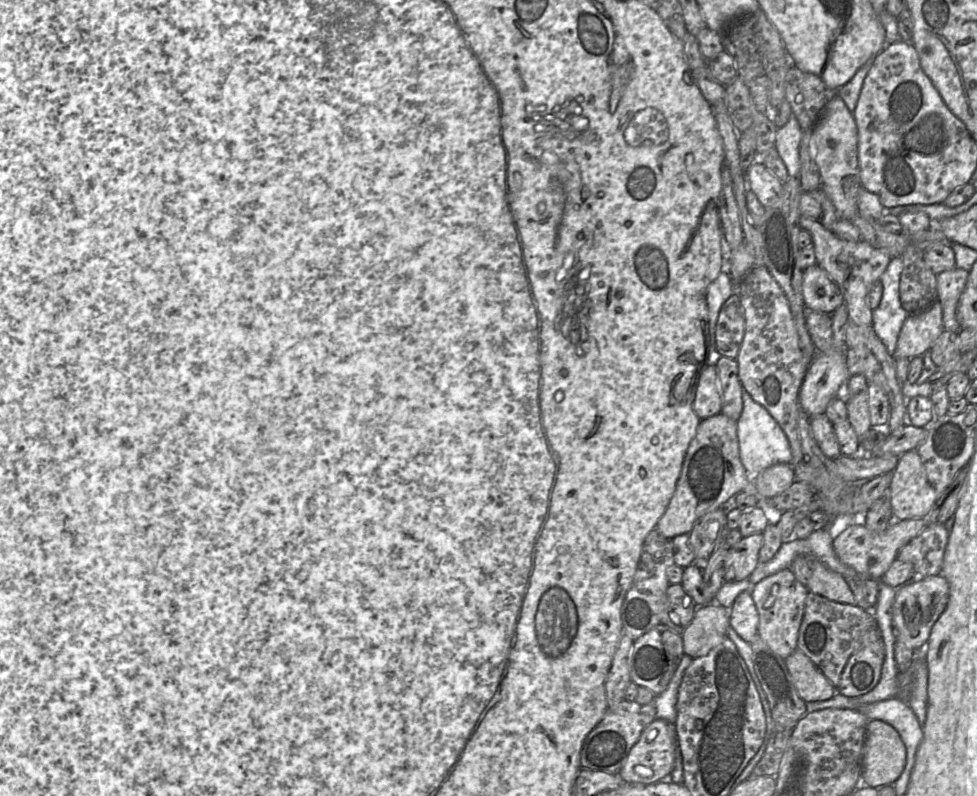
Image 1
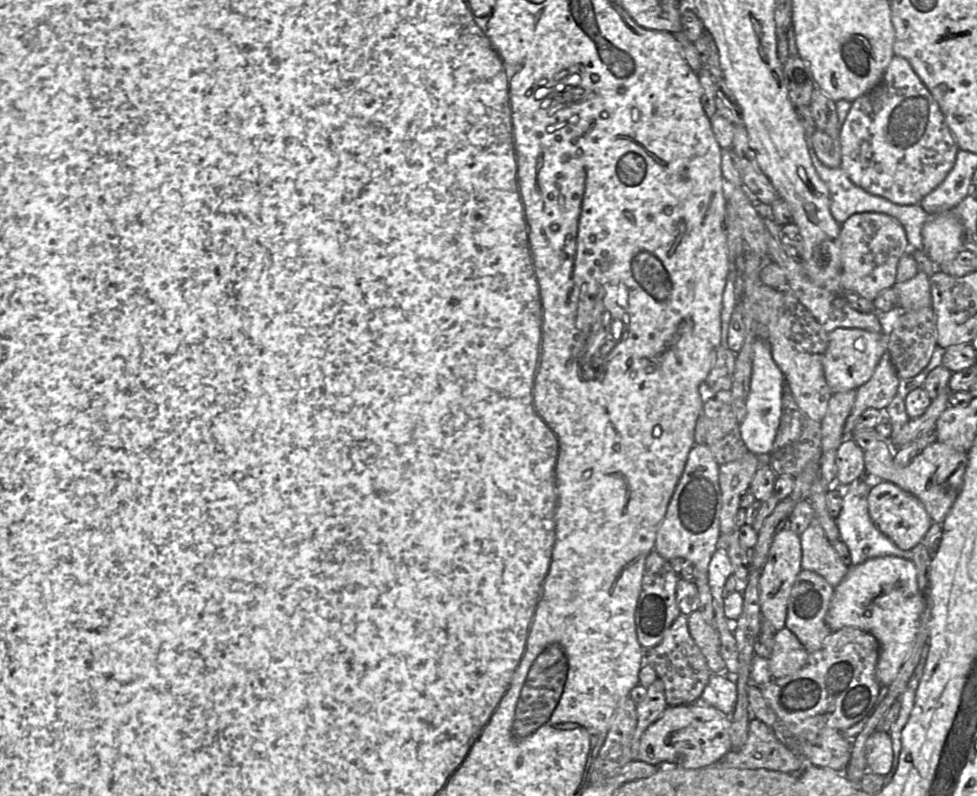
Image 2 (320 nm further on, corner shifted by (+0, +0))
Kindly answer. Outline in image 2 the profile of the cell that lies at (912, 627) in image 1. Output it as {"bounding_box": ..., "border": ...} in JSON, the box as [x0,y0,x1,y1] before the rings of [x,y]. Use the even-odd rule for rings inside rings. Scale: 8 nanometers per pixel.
{"bounding_box":[826,556,923,686],"border":[[[896,556],[876,557],[859,565],[851,565],[841,583],[834,588],[826,615],[826,624],[832,631],[855,627],[872,634],[879,642],[876,678],[881,686],[890,686],[909,656],[918,631],[923,611],[923,599],[918,588],[917,569],[912,560]]]}

